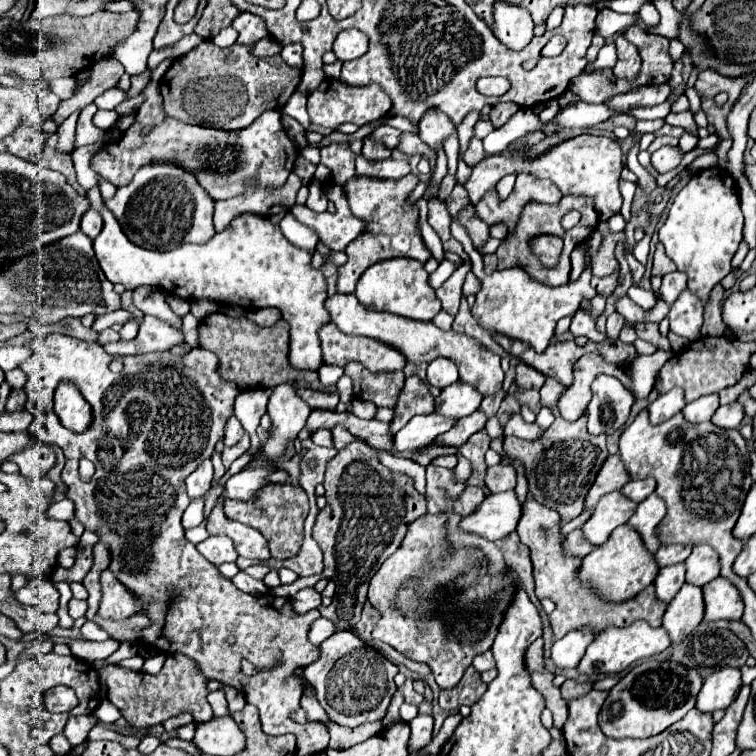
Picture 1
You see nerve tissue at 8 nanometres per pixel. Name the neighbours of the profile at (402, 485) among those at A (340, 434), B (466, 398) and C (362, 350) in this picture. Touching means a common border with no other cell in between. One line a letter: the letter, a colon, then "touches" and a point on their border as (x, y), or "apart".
A: touches (347, 444)
B: apart
C: apart

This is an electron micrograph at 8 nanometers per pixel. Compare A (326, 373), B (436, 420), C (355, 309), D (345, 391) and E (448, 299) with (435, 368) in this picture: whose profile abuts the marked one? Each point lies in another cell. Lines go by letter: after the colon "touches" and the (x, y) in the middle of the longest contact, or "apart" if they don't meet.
A: apart
B: apart
C: touches (452, 361)
D: apart
E: apart

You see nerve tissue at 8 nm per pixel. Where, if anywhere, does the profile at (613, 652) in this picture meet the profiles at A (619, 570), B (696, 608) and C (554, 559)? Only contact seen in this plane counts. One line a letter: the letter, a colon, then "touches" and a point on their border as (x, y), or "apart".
A: apart
B: touches (668, 633)
C: touches (628, 624)

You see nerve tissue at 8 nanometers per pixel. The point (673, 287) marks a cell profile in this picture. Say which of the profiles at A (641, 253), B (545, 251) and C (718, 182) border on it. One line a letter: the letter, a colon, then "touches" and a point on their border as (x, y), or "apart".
A: apart
B: apart
C: touches (686, 275)

